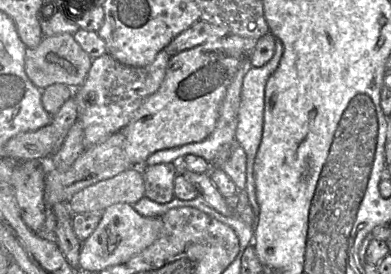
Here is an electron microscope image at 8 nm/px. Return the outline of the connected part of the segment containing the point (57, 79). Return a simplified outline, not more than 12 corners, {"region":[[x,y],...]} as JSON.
{"region":[[72,34],[27,49],[25,72],[40,90],[76,89],[92,60]]}

